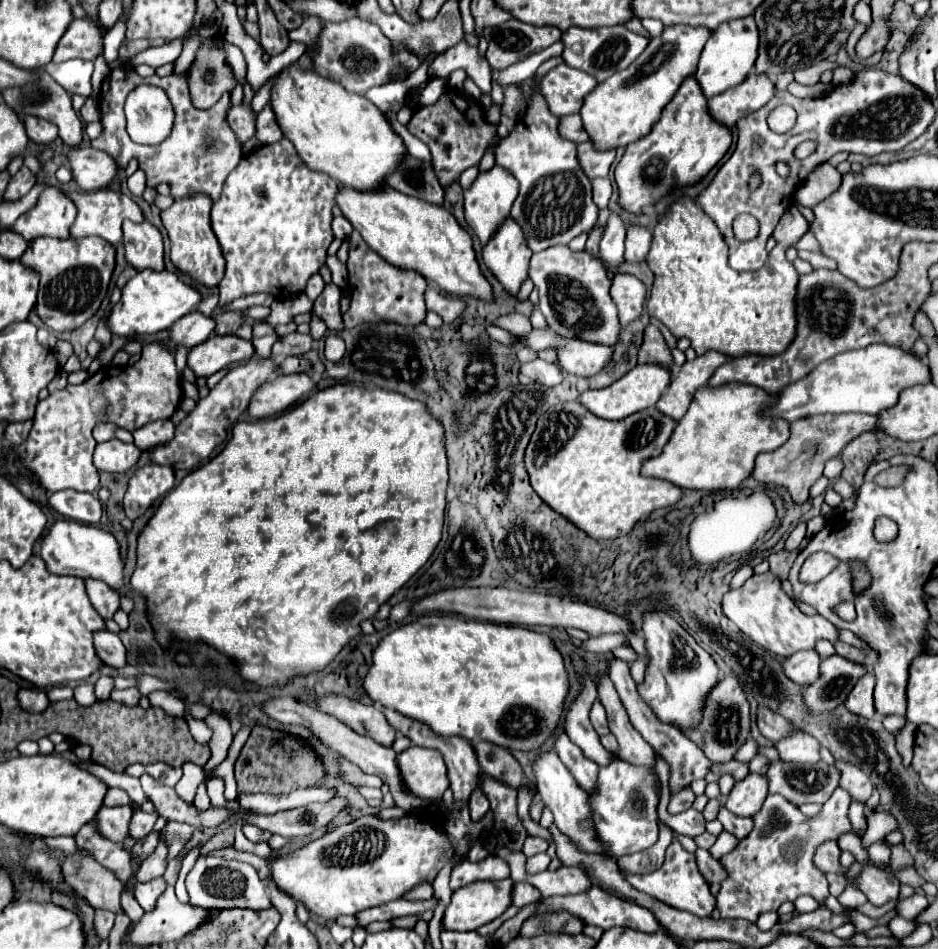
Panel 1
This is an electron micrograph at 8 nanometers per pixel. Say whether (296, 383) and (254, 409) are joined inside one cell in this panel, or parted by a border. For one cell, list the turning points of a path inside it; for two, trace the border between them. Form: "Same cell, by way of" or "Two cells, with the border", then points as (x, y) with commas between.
Same cell, by way of (283, 385), (272, 402)

